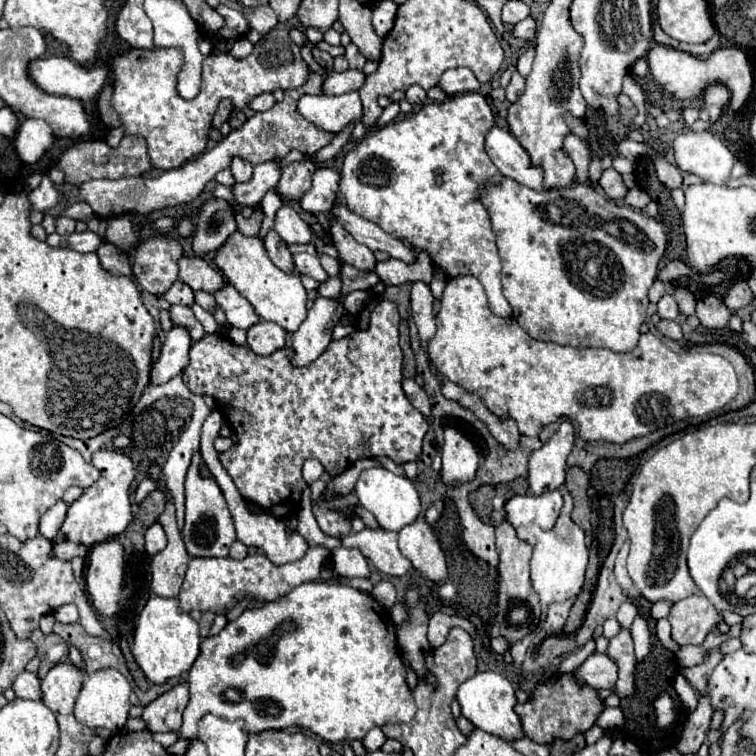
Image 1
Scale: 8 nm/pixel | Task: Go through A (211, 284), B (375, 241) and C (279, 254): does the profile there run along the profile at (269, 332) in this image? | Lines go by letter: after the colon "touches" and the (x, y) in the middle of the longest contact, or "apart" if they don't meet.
A: apart
B: apart
C: apart

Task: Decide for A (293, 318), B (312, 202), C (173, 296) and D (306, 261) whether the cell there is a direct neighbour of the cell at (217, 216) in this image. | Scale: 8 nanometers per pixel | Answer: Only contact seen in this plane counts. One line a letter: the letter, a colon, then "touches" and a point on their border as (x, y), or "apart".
A: touches (225, 241)
B: apart
C: apart
D: apart

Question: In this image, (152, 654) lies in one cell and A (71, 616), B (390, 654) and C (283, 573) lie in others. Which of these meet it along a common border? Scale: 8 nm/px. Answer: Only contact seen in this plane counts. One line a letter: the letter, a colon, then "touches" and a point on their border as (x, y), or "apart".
A: apart
B: touches (196, 656)
C: touches (180, 606)

